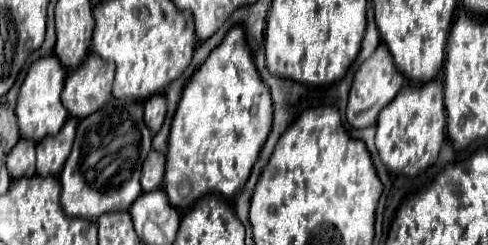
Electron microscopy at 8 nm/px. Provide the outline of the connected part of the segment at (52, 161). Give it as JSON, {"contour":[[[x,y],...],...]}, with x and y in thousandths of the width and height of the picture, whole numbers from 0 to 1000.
{"contour":[[[145,478],[129,510],[129,535],[121,551],[96,559],[80,576],[76,592],[76,714],[109,714],[117,722],[129,690],[129,665],[137,657],[137,633],[145,624],[145,584],[154,567],[154,518],[158,494]]]}

